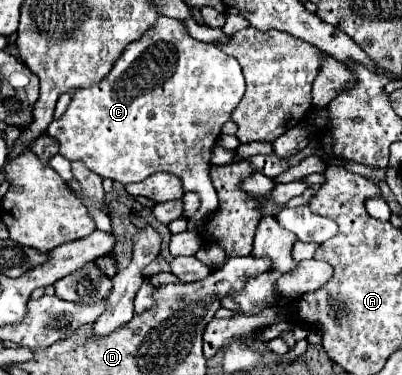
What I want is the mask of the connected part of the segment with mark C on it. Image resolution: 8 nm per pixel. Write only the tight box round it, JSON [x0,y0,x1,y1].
[48,17,244,233]

